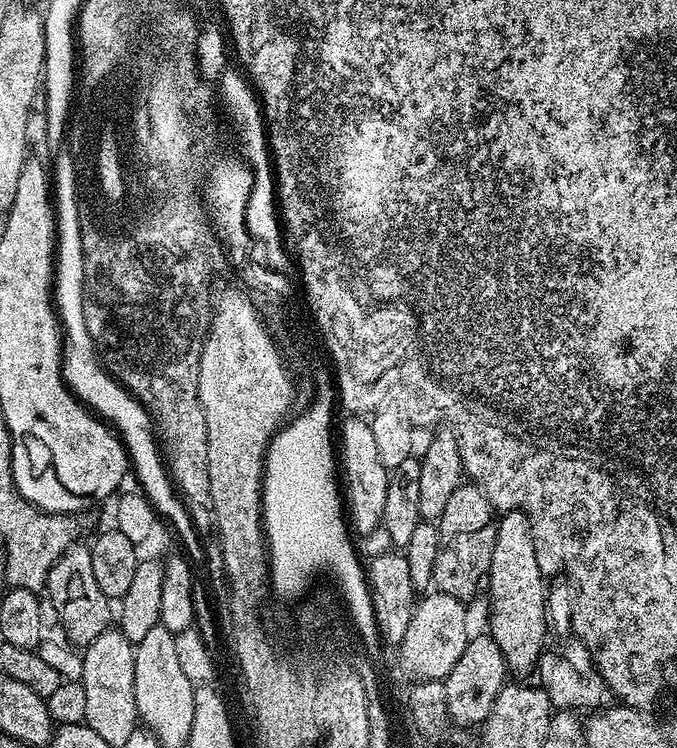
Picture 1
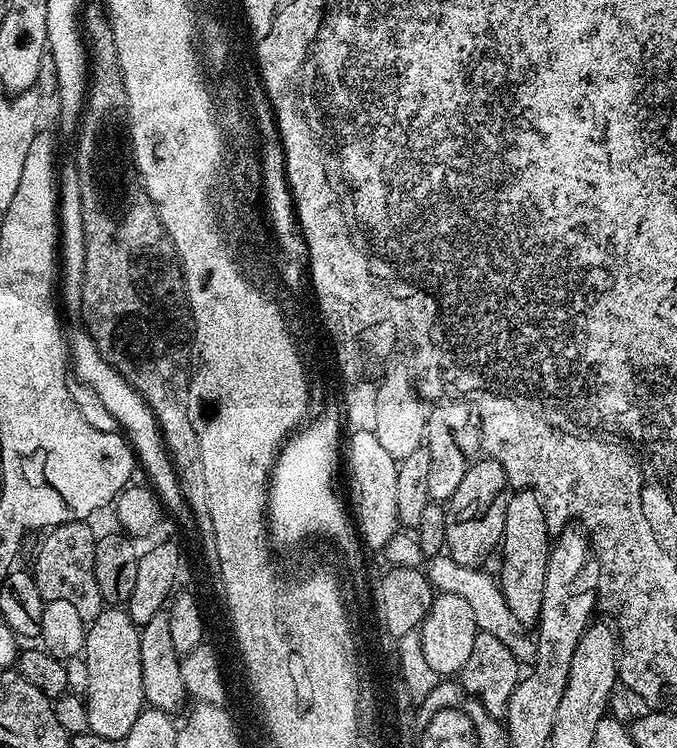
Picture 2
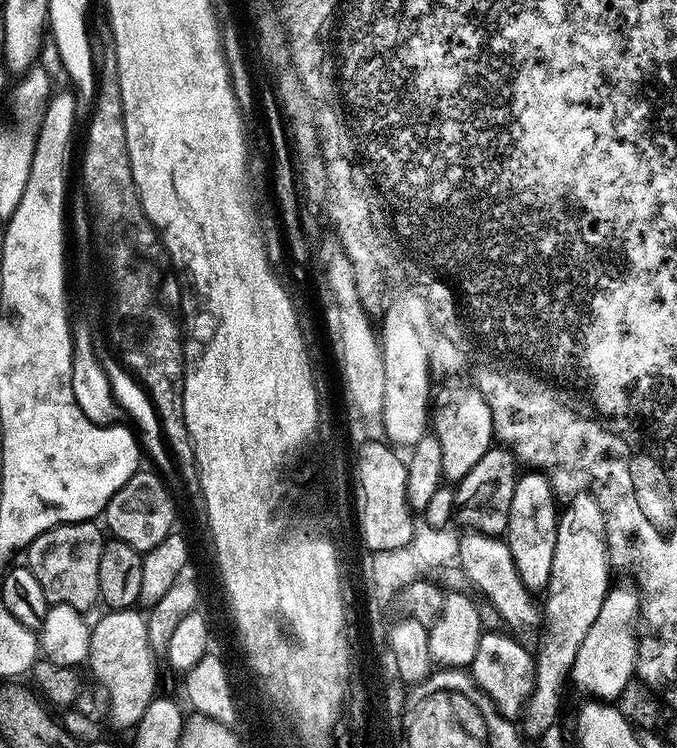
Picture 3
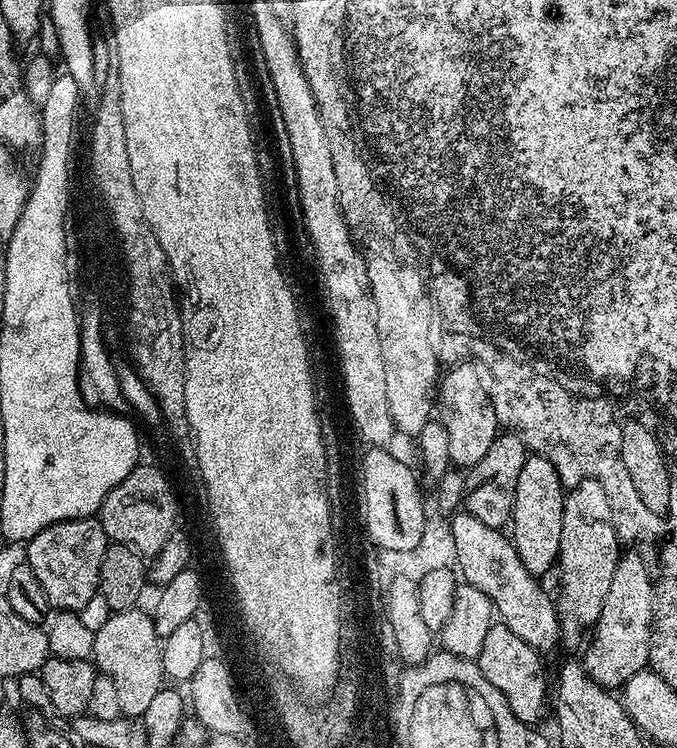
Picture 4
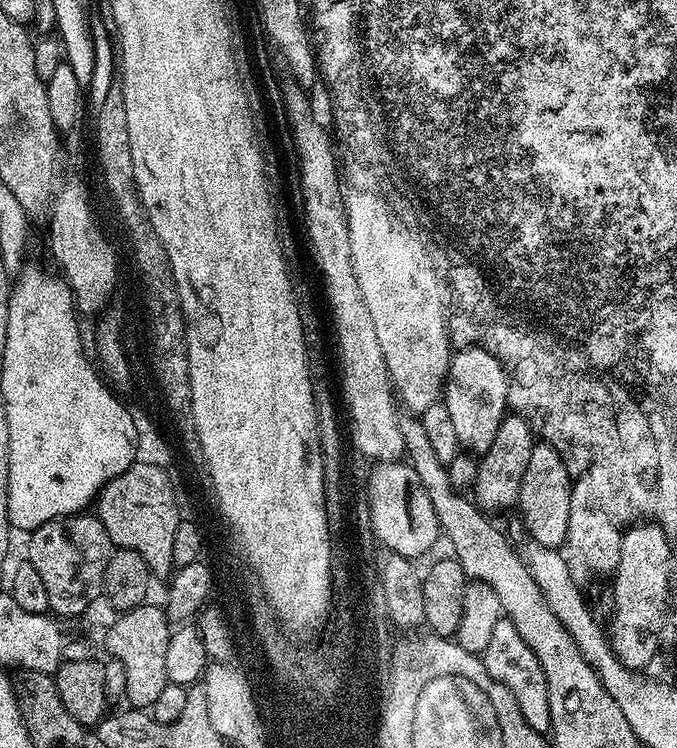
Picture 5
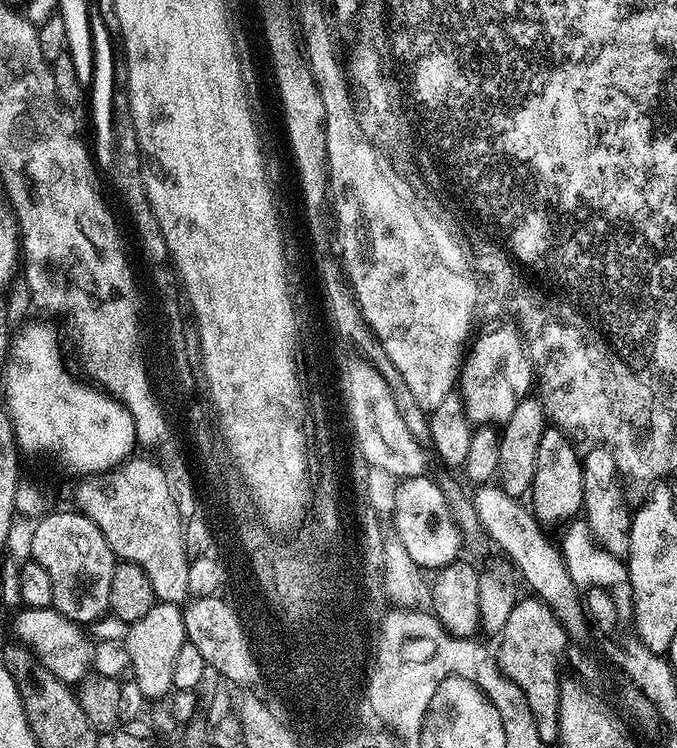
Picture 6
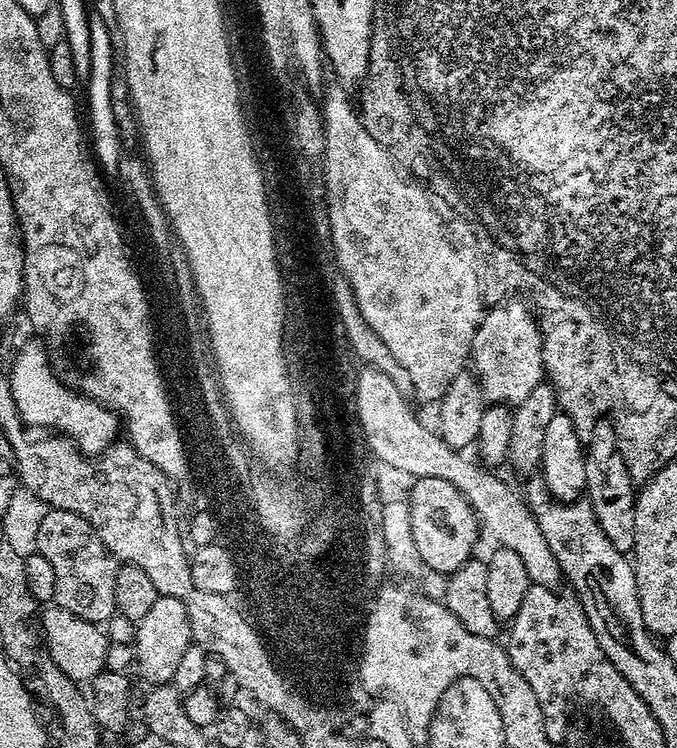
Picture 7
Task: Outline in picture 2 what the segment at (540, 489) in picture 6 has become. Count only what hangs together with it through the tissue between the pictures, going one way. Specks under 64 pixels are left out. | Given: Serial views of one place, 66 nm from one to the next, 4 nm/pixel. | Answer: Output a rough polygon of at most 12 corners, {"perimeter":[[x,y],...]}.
{"perimeter":[[531,490],[504,505],[498,581],[521,624],[539,621],[550,529]]}

